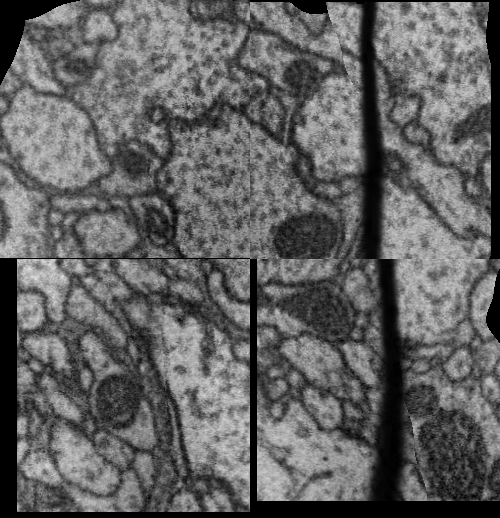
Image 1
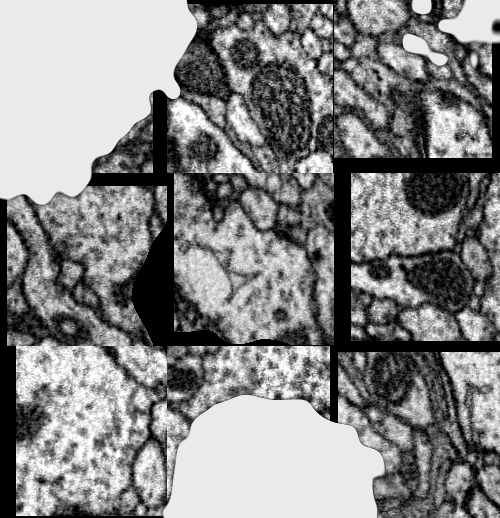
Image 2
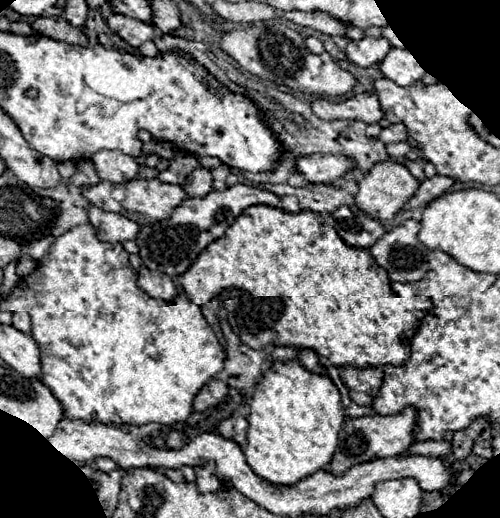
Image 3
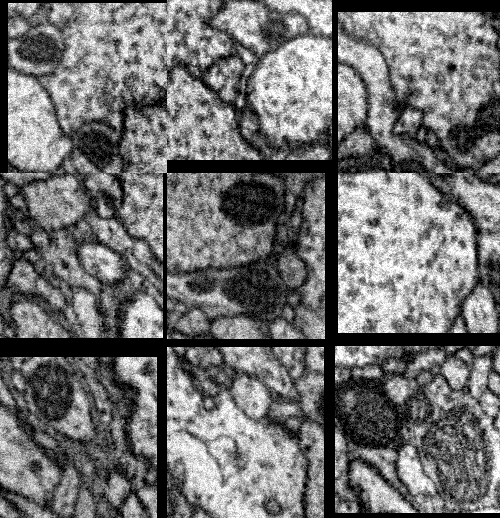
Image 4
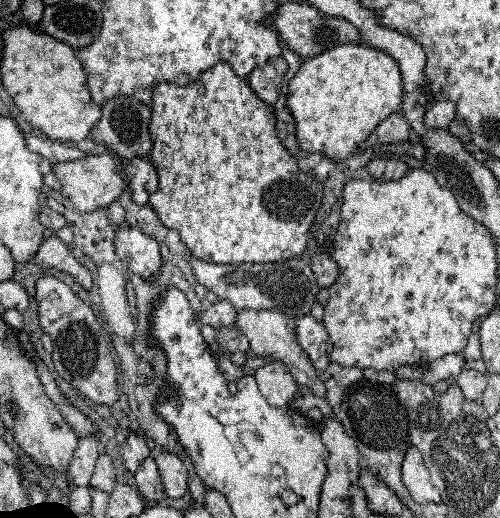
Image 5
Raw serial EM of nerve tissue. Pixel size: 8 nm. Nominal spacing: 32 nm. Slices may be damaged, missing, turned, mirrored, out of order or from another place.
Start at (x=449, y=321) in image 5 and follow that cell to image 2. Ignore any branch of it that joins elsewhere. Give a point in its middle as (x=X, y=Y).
(x=65, y=422)

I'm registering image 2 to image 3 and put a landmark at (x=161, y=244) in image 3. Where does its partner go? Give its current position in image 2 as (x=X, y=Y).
(x=446, y=284)

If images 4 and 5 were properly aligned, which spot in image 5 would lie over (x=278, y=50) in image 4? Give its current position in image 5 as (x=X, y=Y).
(x=322, y=55)

